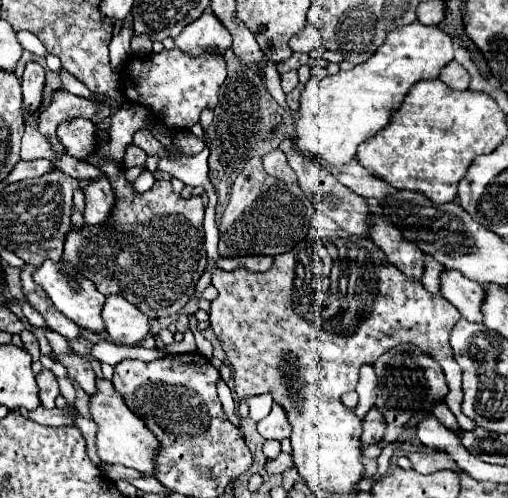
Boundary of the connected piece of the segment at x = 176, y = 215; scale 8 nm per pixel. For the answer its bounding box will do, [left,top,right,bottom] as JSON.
[63,164,207,318]

